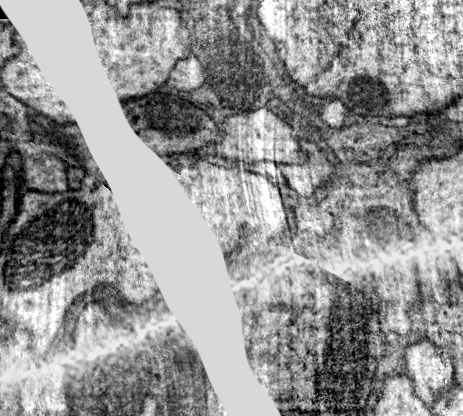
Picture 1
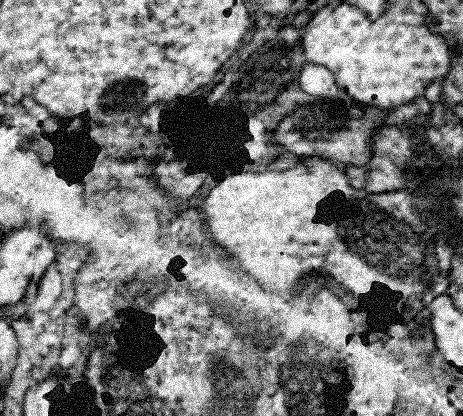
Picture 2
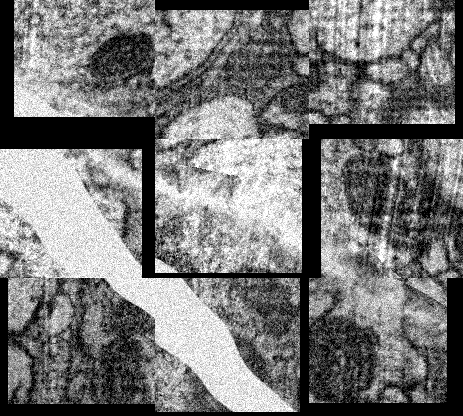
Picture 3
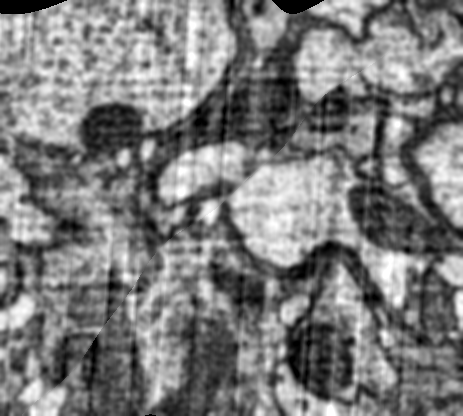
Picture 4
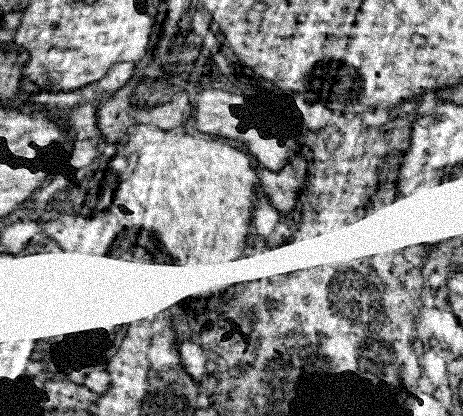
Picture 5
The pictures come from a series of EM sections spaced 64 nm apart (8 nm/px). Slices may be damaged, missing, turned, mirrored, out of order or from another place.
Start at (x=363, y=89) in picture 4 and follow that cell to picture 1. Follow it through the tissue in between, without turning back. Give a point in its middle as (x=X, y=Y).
(x=186, y=76)

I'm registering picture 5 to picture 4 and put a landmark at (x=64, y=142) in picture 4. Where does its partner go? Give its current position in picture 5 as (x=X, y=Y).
(x=375, y=92)

